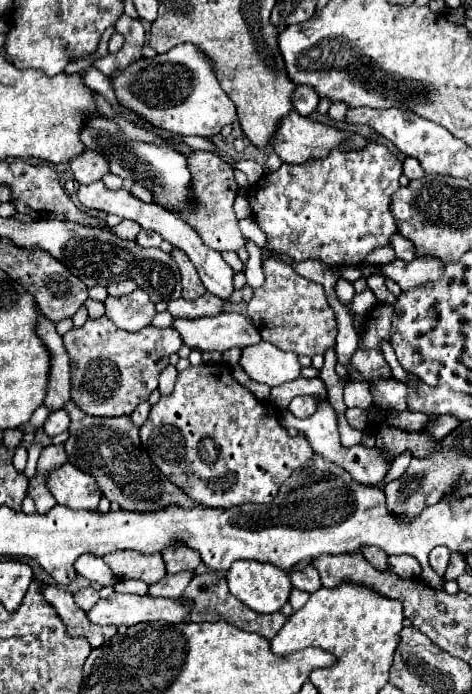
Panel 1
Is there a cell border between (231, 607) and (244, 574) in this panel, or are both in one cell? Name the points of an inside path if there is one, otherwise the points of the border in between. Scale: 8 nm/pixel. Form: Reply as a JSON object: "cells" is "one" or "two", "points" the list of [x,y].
{"cells":"two","points":[[225,574],[231,594],[255,612],[272,614],[273,612],[281,611]]}

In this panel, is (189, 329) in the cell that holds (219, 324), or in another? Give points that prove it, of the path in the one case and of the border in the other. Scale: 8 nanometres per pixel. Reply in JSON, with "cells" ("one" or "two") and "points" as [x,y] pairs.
{"cells":"one","points":[[204,329]]}

